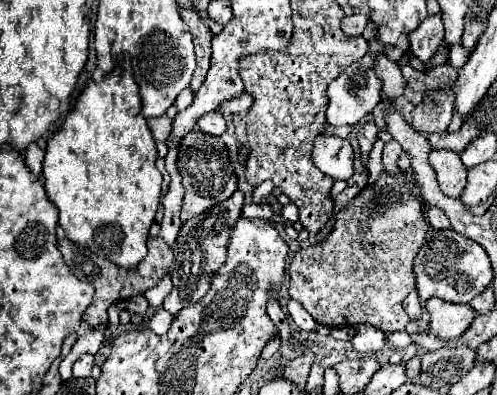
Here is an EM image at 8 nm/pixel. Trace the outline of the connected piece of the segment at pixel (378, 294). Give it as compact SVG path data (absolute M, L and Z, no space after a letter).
M381 173L379 179L371 185L365 185L361 193L355 195L351 203L347 203L335 219L333 231L317 245L301 249L293 255L289 273L289 297L297 299L309 315L327 327L347 327L369 323L381 331L403 331L409 323L409 317L403 311L403 299L415 289L413 275L413 259L423 245L421 235L417 235L419 225L419 191L415 189L415 181L401 181L401 189L397 189L397 177L391 173Z

